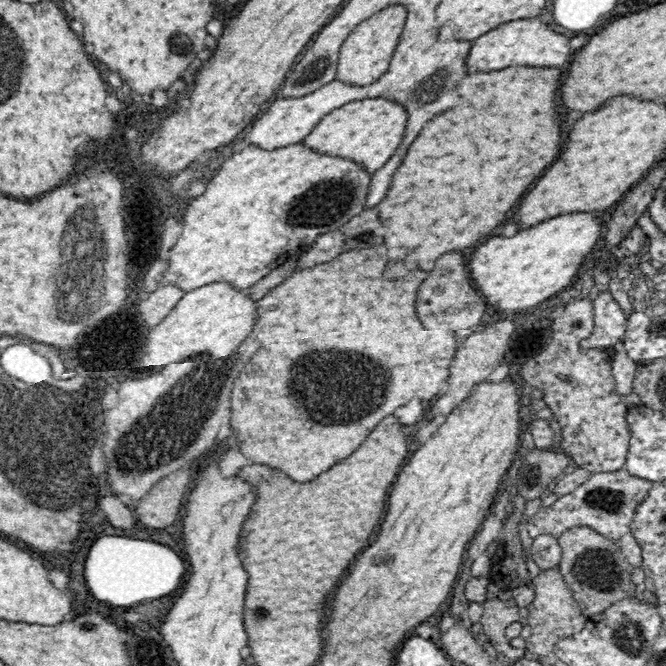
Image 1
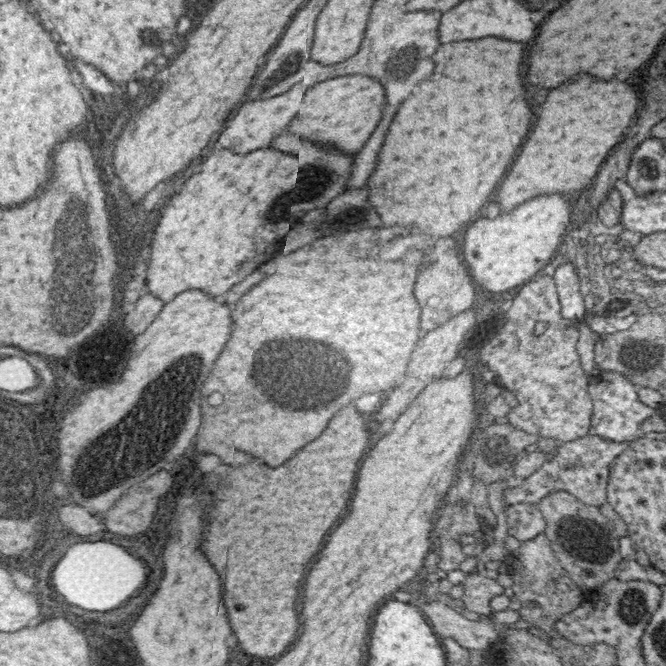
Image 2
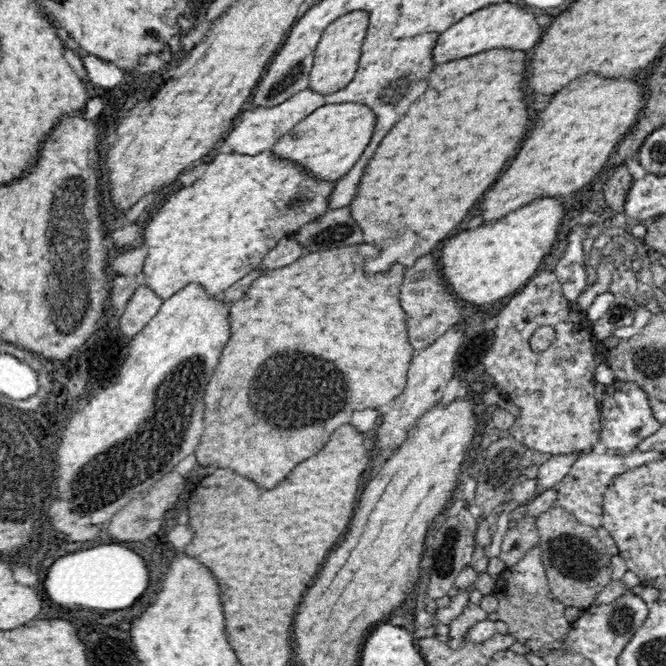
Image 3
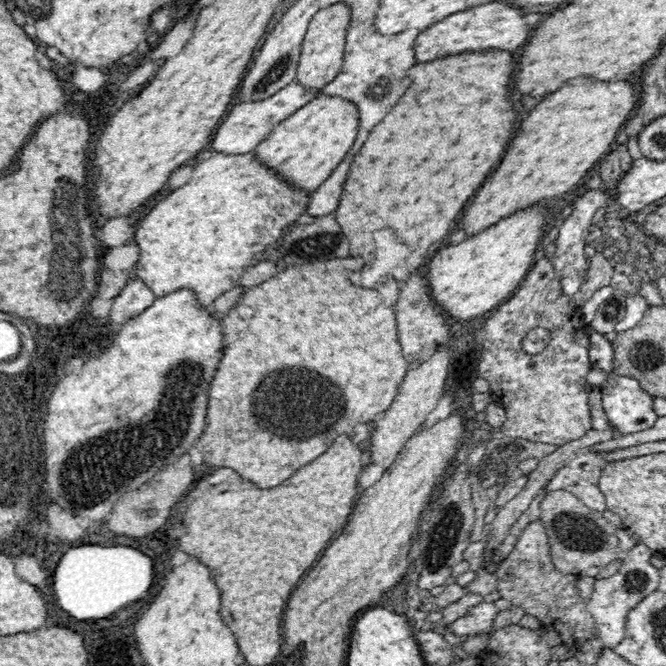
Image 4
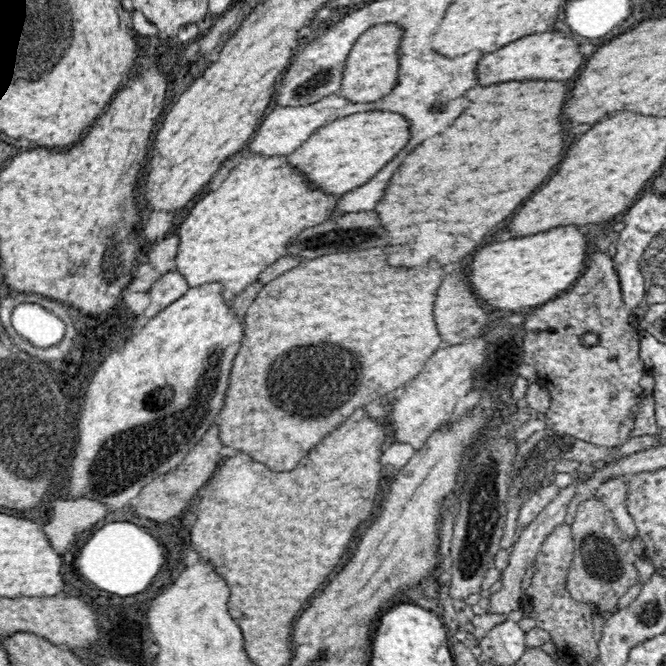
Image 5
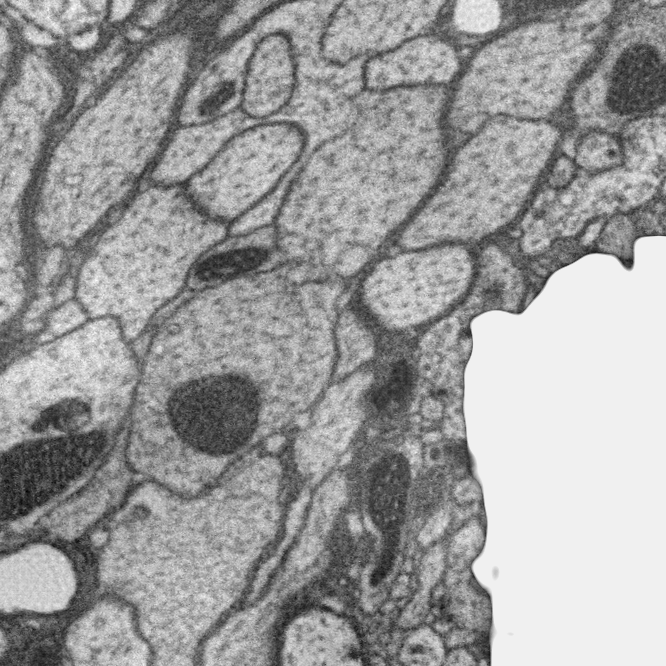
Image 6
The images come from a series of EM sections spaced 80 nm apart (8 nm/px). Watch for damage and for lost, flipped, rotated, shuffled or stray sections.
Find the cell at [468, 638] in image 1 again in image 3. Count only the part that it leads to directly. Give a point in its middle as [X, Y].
[471, 660]

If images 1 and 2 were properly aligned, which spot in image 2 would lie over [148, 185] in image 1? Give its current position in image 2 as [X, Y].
[132, 190]

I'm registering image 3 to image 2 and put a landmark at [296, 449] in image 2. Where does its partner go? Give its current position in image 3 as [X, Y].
[300, 466]

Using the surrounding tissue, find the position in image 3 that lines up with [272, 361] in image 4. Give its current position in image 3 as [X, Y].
[265, 351]

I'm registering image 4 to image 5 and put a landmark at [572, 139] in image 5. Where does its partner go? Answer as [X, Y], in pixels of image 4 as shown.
[510, 121]

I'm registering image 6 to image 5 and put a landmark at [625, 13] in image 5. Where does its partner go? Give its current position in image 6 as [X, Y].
[512, 10]

